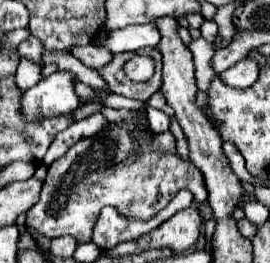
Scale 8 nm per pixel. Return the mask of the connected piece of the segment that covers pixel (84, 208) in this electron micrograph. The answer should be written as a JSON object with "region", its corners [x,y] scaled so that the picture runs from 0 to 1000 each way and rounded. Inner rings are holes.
{"region":[[[541,407],[504,422],[504,460],[422,460],[385,483],[385,506],[341,529],[296,529],[222,605],[178,635],[178,673],[156,711],[148,764],[104,802],[96,856],[200,909],[267,894],[296,924],[326,924],[341,863],[393,779],[430,787],[467,825],[556,833],[578,817],[659,719],[696,719],[719,764],[763,772],[770,726],[741,643],[689,612],[652,574],[652,529],[630,498],[563,506],[526,452]]]}

